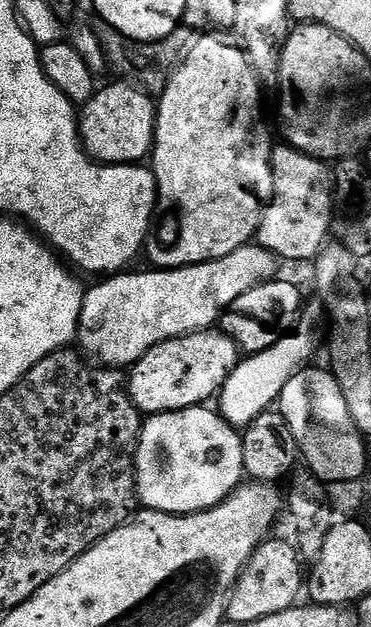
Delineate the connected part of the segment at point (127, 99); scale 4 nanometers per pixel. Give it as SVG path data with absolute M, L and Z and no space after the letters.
M118 82L107 88L99 87L94 97L81 105L77 113L78 135L82 137L82 147L86 153L100 164L138 164L151 155L154 147L154 125L156 123L156 104L151 93L133 82Z

